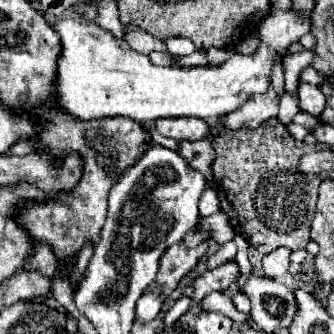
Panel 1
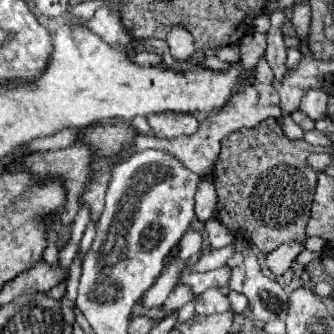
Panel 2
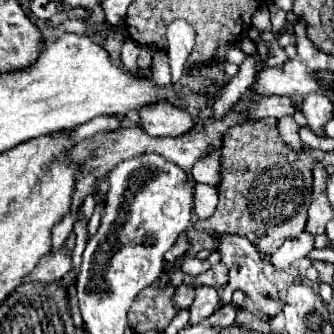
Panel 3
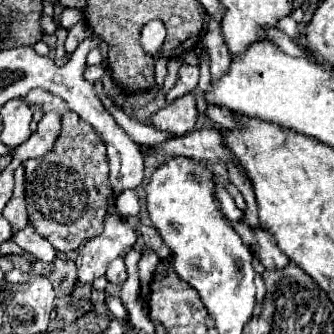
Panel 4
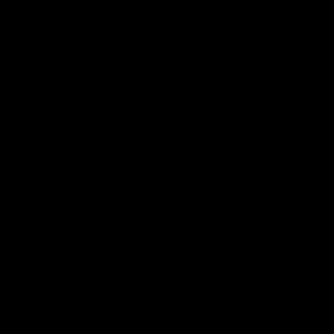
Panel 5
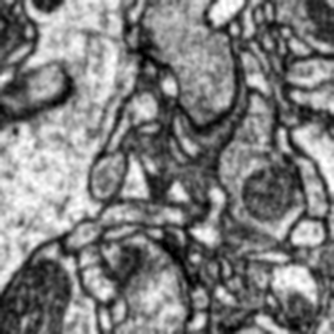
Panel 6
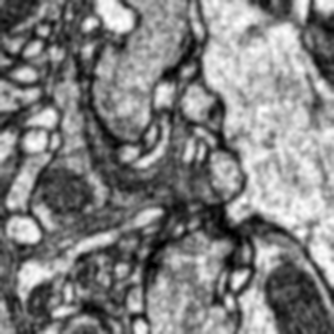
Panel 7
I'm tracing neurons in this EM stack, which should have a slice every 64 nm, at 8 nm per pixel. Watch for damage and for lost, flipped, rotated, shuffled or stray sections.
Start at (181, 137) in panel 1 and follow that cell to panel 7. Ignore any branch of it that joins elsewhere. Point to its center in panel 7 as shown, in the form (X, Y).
(196, 107)

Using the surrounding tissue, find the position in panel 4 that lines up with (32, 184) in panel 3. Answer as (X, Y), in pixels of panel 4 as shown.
(301, 184)

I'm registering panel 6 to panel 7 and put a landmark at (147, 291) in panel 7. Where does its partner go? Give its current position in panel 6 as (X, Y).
(186, 291)

